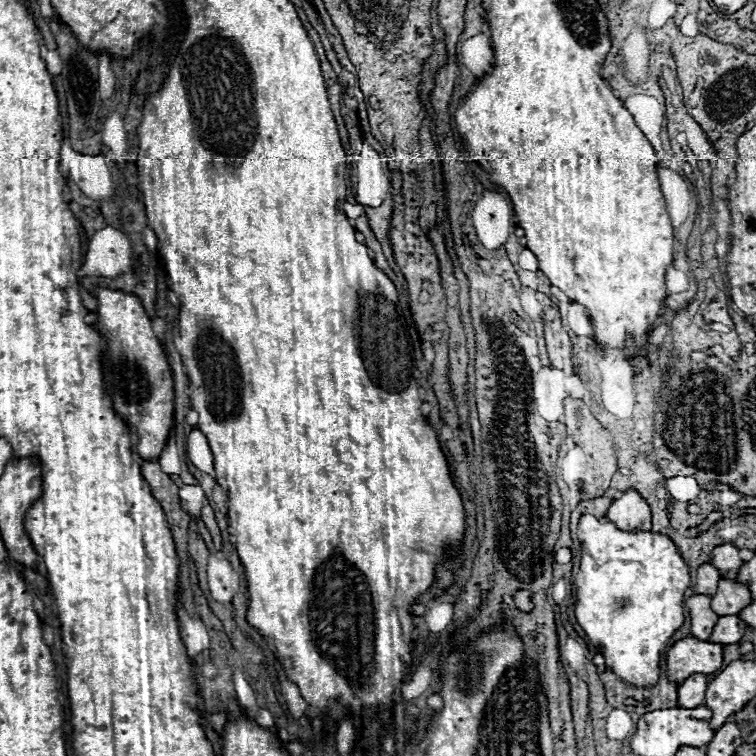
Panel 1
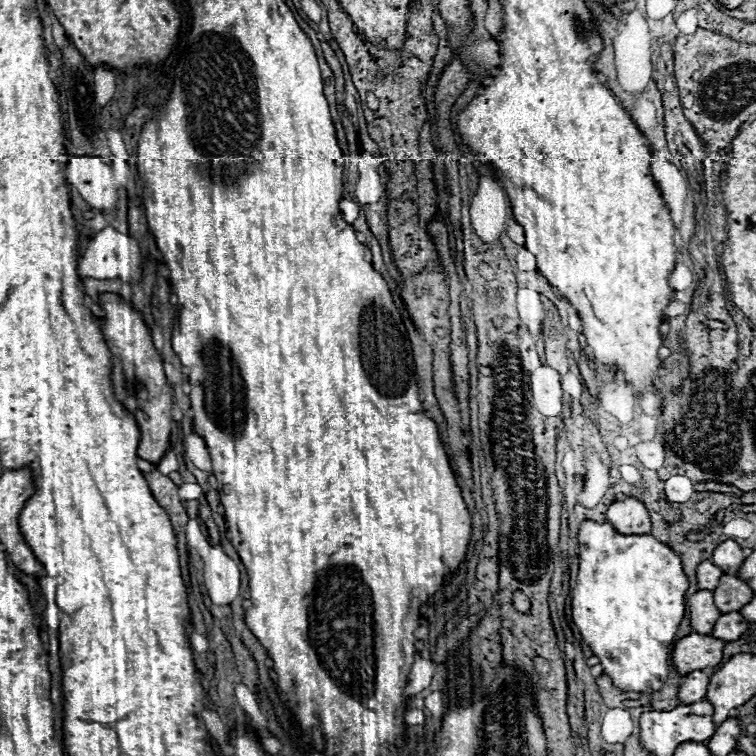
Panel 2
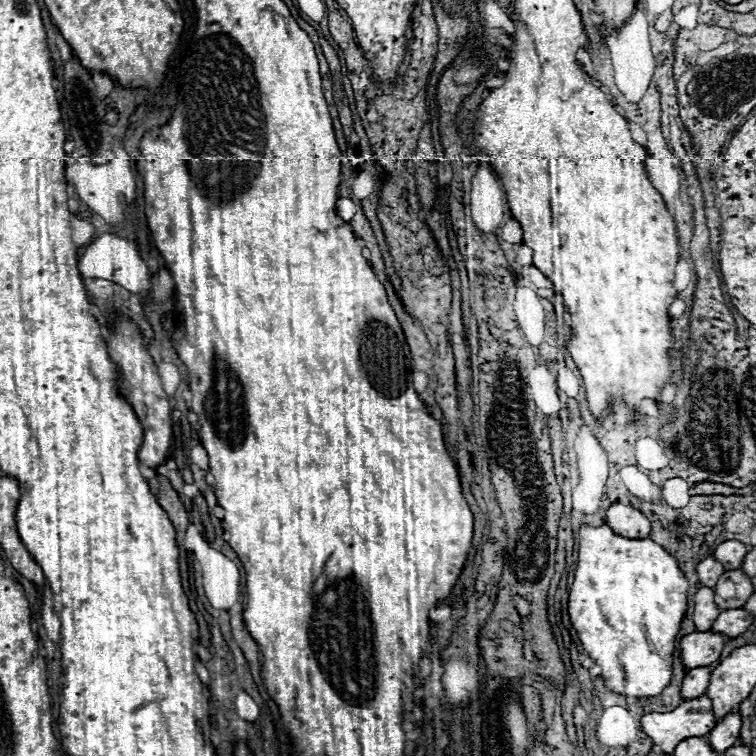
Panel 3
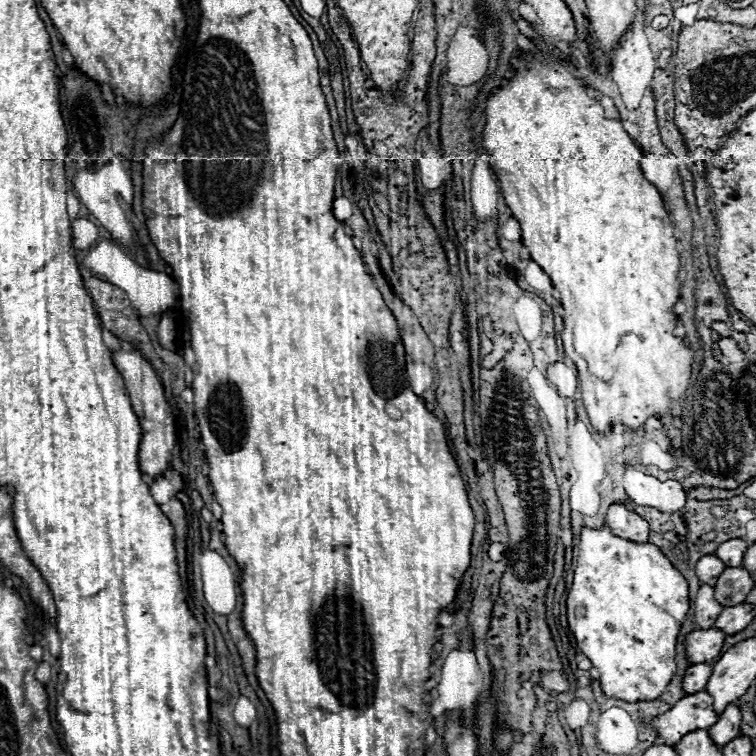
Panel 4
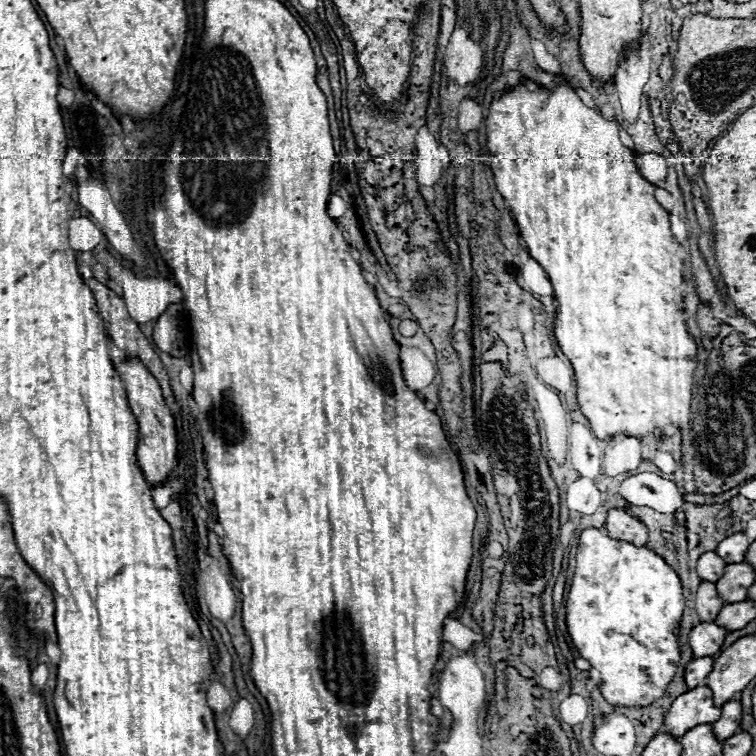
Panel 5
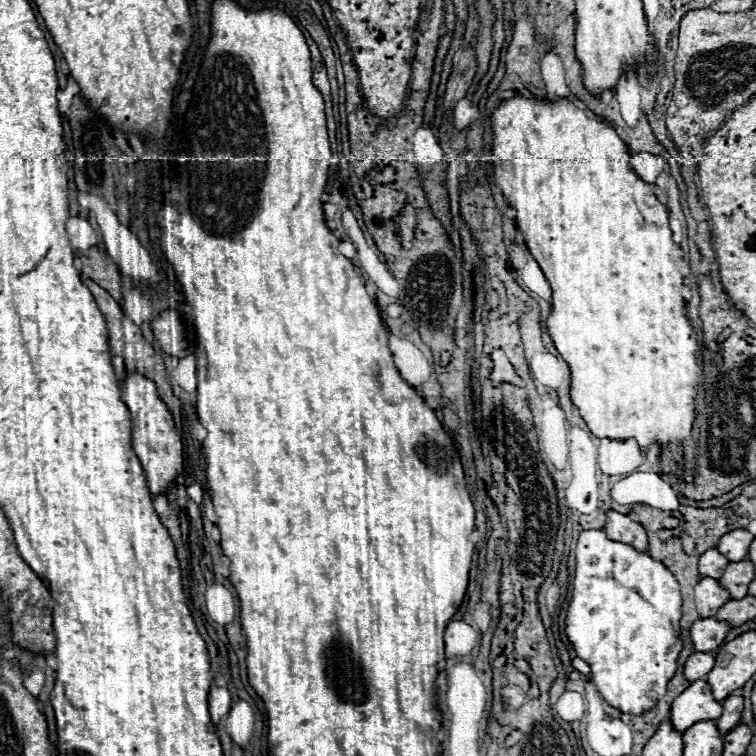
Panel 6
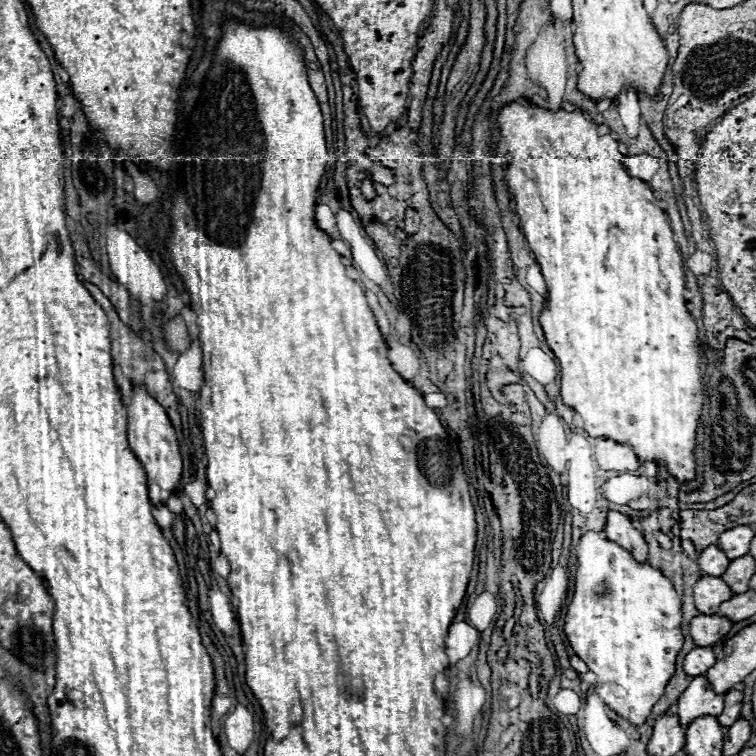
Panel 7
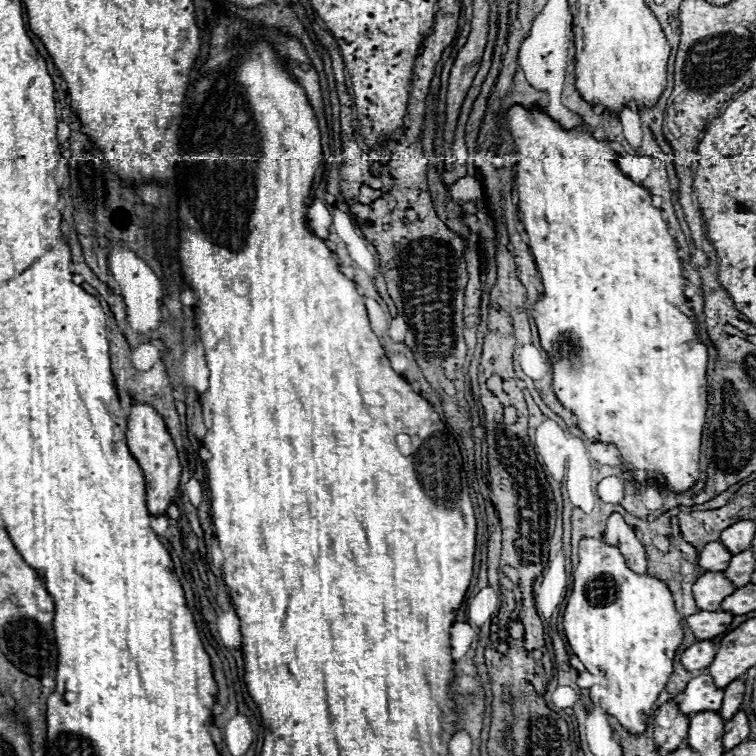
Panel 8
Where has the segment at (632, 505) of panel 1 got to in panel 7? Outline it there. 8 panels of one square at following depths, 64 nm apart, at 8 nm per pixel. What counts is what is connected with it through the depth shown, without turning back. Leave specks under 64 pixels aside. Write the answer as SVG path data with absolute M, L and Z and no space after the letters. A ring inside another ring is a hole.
M616 510L608 512L608 522L606 522L604 534L608 536L608 540L620 544L622 548L628 548L628 552L632 552L632 556L636 556L636 560L648 558L648 544L646 544L644 536L640 534L638 528L634 528L632 520L628 516L624 516L622 512L616 512Z

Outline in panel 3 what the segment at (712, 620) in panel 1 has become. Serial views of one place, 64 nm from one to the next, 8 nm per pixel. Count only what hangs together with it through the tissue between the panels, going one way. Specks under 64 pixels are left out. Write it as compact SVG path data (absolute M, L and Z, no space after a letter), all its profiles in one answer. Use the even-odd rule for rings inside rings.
M700 588L694 594L694 614L692 620L696 624L698 632L708 632L712 628L712 622L720 614L720 608L714 604L714 592L710 588Z

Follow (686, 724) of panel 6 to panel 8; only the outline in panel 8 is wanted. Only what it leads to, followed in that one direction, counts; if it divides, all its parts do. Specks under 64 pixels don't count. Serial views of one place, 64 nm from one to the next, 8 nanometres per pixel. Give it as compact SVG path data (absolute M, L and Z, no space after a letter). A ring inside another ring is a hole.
M700 674L692 678L686 690L678 698L678 708L684 716L692 716L698 712L718 712L722 708L724 692L712 684L708 674Z

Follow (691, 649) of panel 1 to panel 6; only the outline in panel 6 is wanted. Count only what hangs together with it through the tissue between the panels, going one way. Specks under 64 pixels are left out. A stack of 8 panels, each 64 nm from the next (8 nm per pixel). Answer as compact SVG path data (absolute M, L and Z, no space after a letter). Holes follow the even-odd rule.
M700 618L692 624L690 636L696 652L714 652L726 638L730 626L716 618Z

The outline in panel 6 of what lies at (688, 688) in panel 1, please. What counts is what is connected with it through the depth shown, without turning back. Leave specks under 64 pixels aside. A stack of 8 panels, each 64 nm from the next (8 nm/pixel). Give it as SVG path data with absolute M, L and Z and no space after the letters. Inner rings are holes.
M694 652L686 666L684 666L684 674L686 680L692 684L696 680L704 680L704 676L714 668L714 656L712 654L704 654L704 652Z

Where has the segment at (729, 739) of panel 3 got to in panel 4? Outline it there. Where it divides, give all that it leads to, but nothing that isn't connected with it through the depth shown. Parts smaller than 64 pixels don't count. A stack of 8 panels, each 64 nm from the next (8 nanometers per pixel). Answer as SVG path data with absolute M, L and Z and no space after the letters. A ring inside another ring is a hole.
M728 706L722 712L720 720L708 730L708 734L718 748L724 748L728 742L740 736L740 722L742 722L742 716L740 716L738 706Z

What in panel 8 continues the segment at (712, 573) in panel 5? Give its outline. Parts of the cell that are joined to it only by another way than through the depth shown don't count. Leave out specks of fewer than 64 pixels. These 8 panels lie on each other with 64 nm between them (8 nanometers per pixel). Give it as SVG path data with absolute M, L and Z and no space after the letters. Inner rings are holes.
M710 542L704 546L704 550L700 552L700 560L698 564L706 570L706 572L724 572L728 568L732 554L720 544L720 542Z

